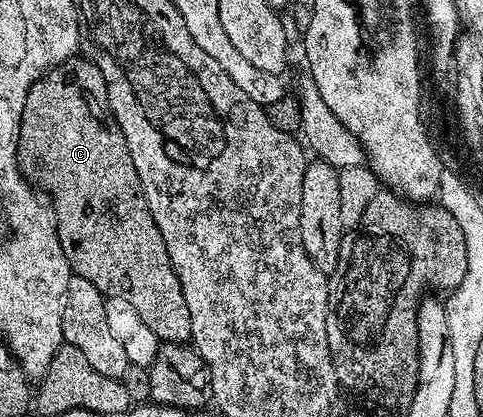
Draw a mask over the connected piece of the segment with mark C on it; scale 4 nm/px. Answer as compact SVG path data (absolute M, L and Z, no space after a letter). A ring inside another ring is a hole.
M67 58L43 74L30 92L26 92L26 104L22 104L20 117L16 162L20 165L20 175L50 199L51 208L56 213L58 240L62 244L69 271L93 282L105 296L120 296L126 300L134 312L142 316L150 332L160 338L161 343L187 343L192 337L192 329L190 308L186 308L182 284L170 264L166 240L162 240L162 232L158 232L158 224L154 224L154 216L138 180L138 168L134 168L134 160L130 160L126 136L122 136L116 117L108 108L102 72L98 72L89 58Z

